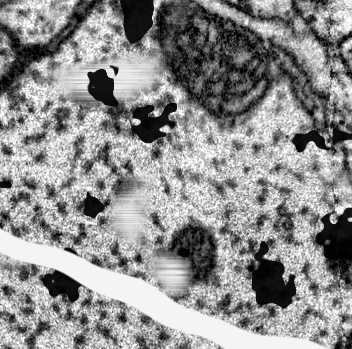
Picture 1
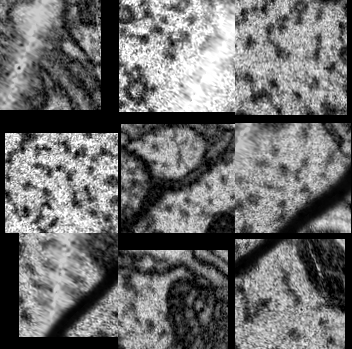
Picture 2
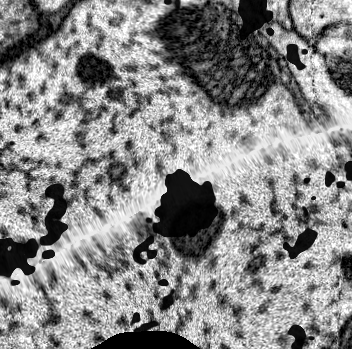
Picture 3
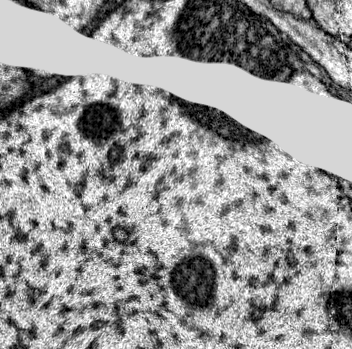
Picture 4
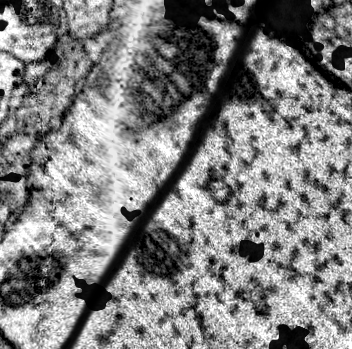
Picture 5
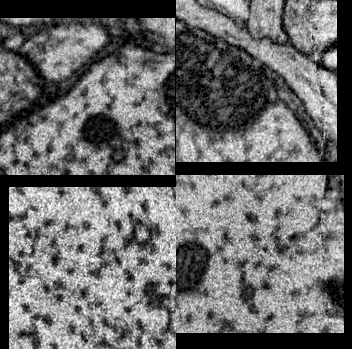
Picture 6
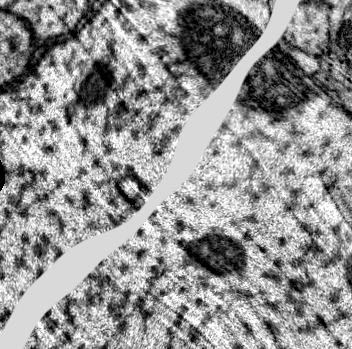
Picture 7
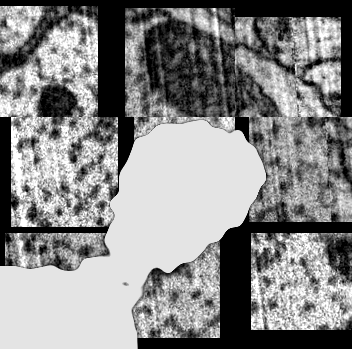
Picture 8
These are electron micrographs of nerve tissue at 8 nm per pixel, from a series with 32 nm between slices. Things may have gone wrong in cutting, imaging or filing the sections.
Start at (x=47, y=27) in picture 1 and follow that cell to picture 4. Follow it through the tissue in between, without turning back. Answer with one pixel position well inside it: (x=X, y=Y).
(x=65, y=5)

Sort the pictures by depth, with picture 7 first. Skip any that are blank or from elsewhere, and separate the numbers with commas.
7, 5, 2, 1, 8, 4, 6, 3

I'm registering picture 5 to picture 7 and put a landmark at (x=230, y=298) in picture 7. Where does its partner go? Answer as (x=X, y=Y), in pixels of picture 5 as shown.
(x=154, y=305)

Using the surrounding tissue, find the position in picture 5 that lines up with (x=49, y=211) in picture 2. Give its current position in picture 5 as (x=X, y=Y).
(x=315, y=287)

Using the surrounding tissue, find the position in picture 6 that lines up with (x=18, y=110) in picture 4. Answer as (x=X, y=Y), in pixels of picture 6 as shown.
(x=23, y=120)

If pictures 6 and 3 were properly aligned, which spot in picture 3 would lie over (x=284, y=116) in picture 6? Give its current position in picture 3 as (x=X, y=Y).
(x=281, y=95)

